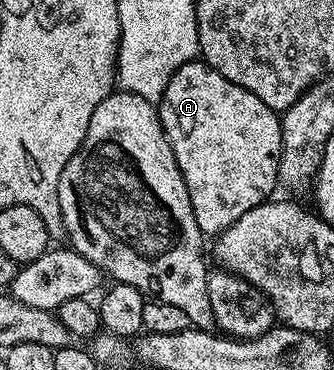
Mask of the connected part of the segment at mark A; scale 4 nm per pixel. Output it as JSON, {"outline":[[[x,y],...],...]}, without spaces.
{"outline":[[[195,59],[184,67],[180,67],[176,71],[176,75],[172,75],[172,79],[168,83],[161,101],[157,102],[156,108],[162,129],[166,132],[168,143],[176,155],[176,163],[180,167],[180,175],[184,175],[184,183],[188,187],[188,195],[192,199],[192,215],[196,219],[196,223],[203,235],[217,235],[224,232],[228,227],[232,227],[232,223],[236,223],[240,219],[240,215],[244,215],[244,211],[252,211],[252,207],[262,204],[263,201],[273,194],[270,192],[273,191],[274,185],[276,189],[276,186],[279,184],[278,164],[282,154],[282,122],[279,114],[275,110],[268,108],[264,103],[260,103],[260,99],[256,99],[256,95],[252,95],[252,91],[232,83],[232,79],[224,79],[224,75],[220,75],[220,71],[216,71],[211,65],[207,65],[201,59]]]}

